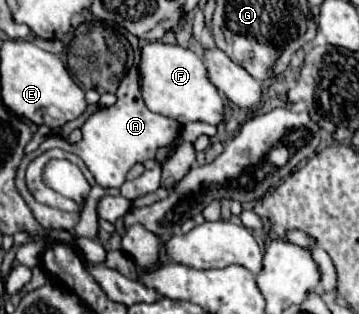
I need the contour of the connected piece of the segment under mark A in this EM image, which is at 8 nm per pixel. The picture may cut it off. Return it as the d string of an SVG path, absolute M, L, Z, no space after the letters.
M132 69L120 83L118 87L118 101L112 105L112 107L104 107L100 111L96 111L82 127L82 141L80 143L74 143L70 145L68 141L64 141L60 135L50 135L44 139L44 143L30 155L26 155L22 159L22 165L18 169L18 177L16 177L16 187L22 195L22 199L26 201L26 205L32 209L34 217L38 219L38 223L46 229L66 229L68 231L68 215L74 217L74 213L66 213L66 211L60 211L60 209L54 209L54 207L46 207L46 205L40 205L34 197L30 197L28 189L26 189L26 183L24 183L24 171L26 171L26 165L38 157L40 153L52 149L52 147L60 147L64 151L70 151L70 153L76 153L84 163L86 167L90 169L90 173L96 177L96 185L100 187L120 187L124 181L126 181L126 173L128 169L134 165L134 163L144 163L148 159L156 159L156 151L162 149L162 147L170 147L174 145L174 139L180 135L180 123L174 121L174 119L168 119L164 115L158 115L158 113L152 113L146 105L144 105L144 99L140 95L140 75L138 75L138 69Z

